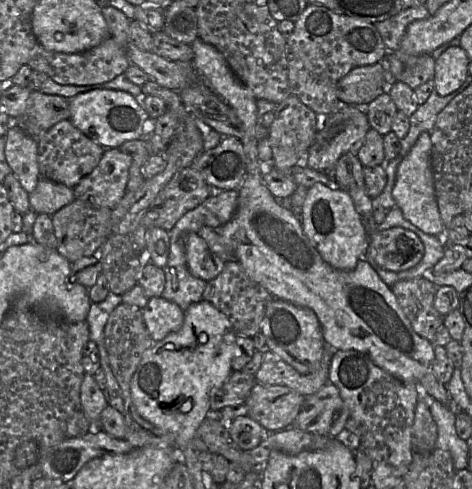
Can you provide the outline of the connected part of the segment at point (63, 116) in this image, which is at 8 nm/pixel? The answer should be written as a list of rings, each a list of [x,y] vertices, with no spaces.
[[[32,91],[24,114],[16,119],[16,125],[36,140],[56,123],[70,119],[70,99]]]

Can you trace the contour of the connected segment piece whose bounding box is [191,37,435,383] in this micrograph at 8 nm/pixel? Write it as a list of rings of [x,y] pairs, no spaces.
[[[199,37],[191,46],[194,52],[194,67],[223,101],[235,111],[243,125],[241,142],[246,156],[246,173],[237,191],[237,210],[229,222],[216,229],[216,232],[230,247],[234,260],[250,279],[265,288],[274,298],[311,309],[318,318],[327,345],[336,351],[356,350],[365,353],[375,365],[392,376],[407,382],[418,383],[424,375],[432,371],[431,367],[435,359],[432,343],[414,331],[395,294],[368,261],[361,259],[353,270],[342,271],[331,267],[321,258],[307,238],[299,218],[280,205],[279,200],[272,195],[261,178],[261,161],[258,157],[259,140],[256,138],[256,124],[259,121],[257,99],[237,79],[218,49],[203,42]]]

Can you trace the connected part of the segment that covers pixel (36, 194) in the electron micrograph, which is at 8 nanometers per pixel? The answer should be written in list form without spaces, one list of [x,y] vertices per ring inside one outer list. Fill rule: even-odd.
[[[44,178],[39,179],[36,188],[29,194],[31,209],[37,214],[50,216],[75,199],[73,188]]]

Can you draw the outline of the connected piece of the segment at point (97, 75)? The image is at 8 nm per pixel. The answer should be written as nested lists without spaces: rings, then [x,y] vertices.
[[[108,5],[101,7],[109,29],[109,37],[100,45],[85,52],[66,54],[49,51],[40,44],[37,44],[31,51],[27,65],[32,70],[47,74],[53,81],[61,85],[98,85],[112,81],[119,75],[125,74],[131,65],[126,54],[131,20],[114,7]]]

